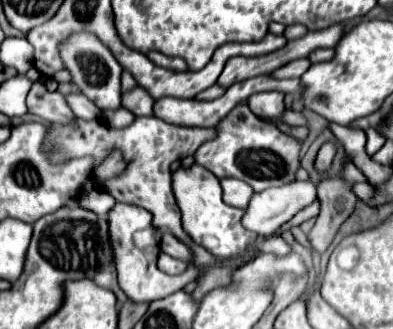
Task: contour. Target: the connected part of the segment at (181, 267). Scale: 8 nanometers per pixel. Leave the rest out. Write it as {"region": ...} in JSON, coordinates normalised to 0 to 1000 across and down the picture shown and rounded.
{"region":[[[407,769],[407,781],[402,781],[402,812],[407,812],[407,824],[417,824],[417,830],[427,830],[427,836],[458,836],[458,830],[468,830],[473,824],[473,799],[468,793],[458,793],[458,787],[438,787],[433,775],[422,775],[422,769]]]}

